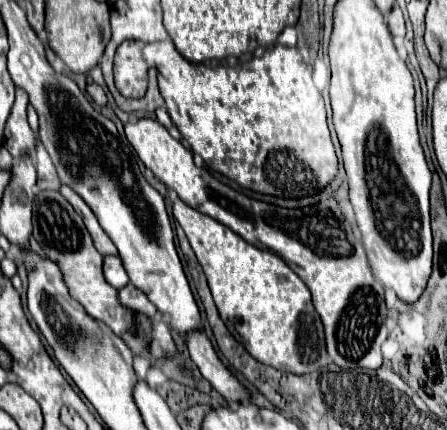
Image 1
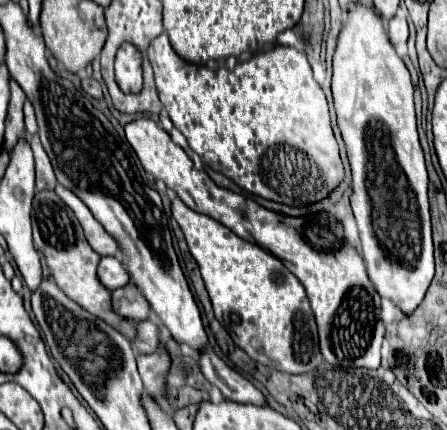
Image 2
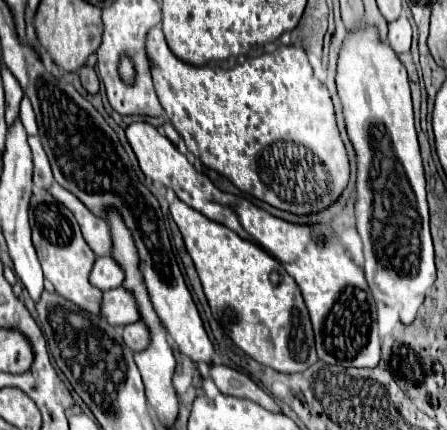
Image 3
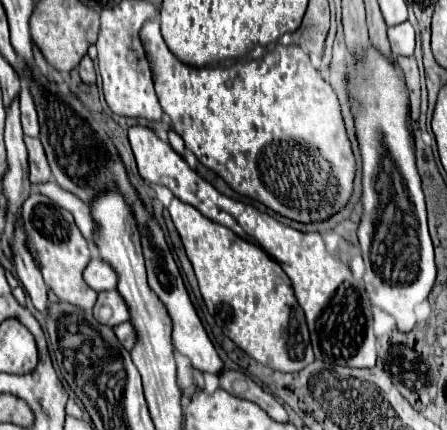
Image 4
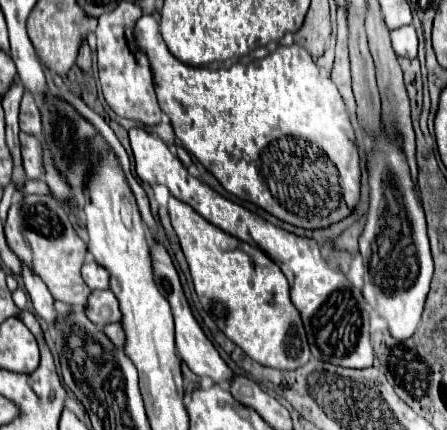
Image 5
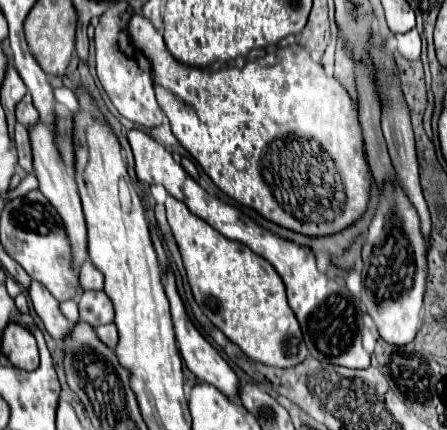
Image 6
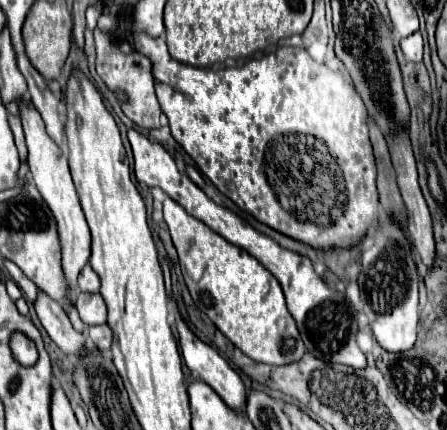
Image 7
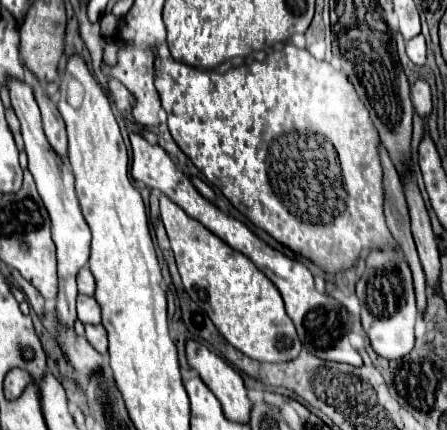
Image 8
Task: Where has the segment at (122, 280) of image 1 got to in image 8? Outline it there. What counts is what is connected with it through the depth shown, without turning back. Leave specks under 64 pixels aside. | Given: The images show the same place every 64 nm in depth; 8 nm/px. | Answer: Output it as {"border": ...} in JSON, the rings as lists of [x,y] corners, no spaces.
{"border":[[[84,266],[84,268],[78,272],[76,282],[78,282],[78,292],[80,292],[80,294],[94,296],[94,276],[92,276],[90,268],[86,268],[86,266]]]}

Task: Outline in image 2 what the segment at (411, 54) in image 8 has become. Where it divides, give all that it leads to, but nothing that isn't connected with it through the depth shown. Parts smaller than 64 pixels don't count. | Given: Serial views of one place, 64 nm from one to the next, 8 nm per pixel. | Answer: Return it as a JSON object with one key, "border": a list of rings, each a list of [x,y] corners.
{"border":[[[396,16],[388,22],[388,36],[390,36],[390,42],[394,46],[400,46],[400,44],[408,42],[408,24],[402,16]]]}

